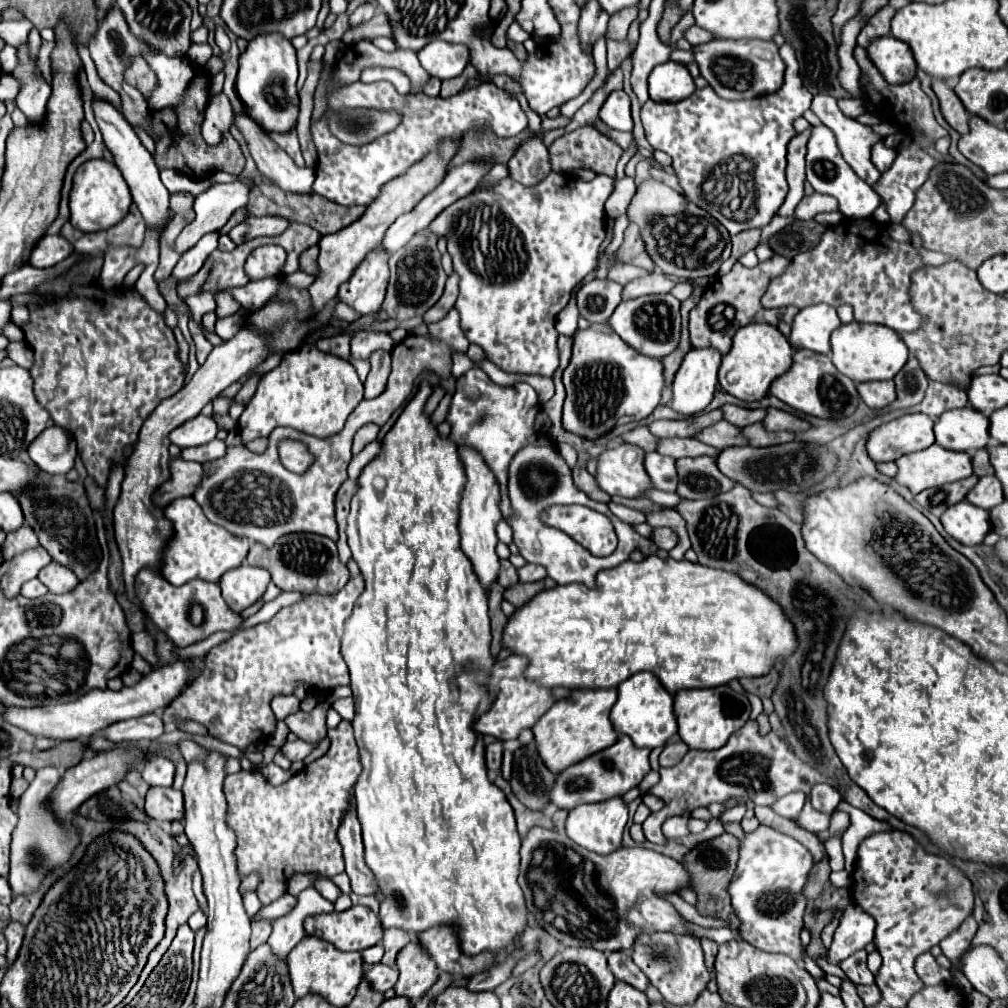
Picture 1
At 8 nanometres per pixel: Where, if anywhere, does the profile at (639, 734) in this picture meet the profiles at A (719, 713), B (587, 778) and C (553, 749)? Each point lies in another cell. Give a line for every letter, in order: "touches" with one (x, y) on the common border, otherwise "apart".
A: touches (674, 714)
B: touches (633, 742)
C: touches (610, 711)

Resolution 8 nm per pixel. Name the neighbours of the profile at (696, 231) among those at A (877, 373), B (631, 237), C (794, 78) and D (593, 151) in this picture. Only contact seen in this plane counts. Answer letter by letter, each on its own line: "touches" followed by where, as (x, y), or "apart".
A: apart
B: touches (642, 244)
C: touches (708, 212)
D: apart

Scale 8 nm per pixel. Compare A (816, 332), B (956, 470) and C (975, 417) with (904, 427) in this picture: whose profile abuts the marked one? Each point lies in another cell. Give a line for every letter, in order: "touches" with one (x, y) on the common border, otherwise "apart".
A: apart
B: touches (914, 451)
C: touches (933, 431)

